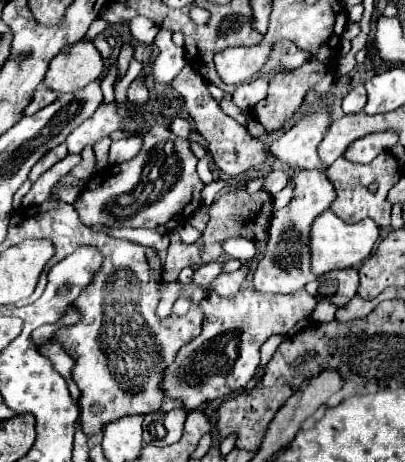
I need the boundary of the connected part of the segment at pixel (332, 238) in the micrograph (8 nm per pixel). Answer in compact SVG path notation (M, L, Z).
M332 210L322 212L314 222L312 222L312 272L316 276L326 274L336 268L350 268L350 266L360 266L362 260L372 252L376 240L380 236L380 228L370 220L362 220L356 224L346 224L340 220Z

